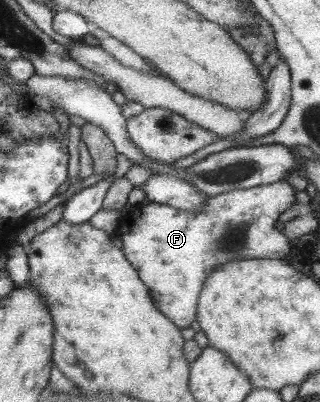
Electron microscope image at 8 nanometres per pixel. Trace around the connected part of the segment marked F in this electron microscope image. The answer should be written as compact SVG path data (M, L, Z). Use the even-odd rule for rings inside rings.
M280 180L274 183L269 183L268 185L254 186L246 189L237 189L232 191L227 191L215 196L207 196L205 199L205 205L199 210L187 210L178 209L175 207L170 207L167 205L162 205L159 203L143 203L139 205L136 210L131 214L126 215L126 233L120 235L122 241L122 251L123 255L126 255L126 259L132 264L133 267L138 267L137 275L142 275L142 283L146 283L146 287L150 287L150 291L154 291L154 303L158 303L158 307L162 307L162 311L166 311L166 315L170 315L170 319L174 319L174 325L181 328L189 327L190 323L194 321L197 317L197 301L200 297L200 289L202 289L202 283L204 283L206 277L209 277L210 273L214 271L218 266L223 263L233 262L234 260L242 259L272 259L272 258L282 258L283 255L286 256L290 252L290 245L288 245L288 238L280 233L280 229L276 231L274 229L274 223L278 219L278 215L282 211L291 211L290 205L294 203L294 189L288 185L284 180Z

